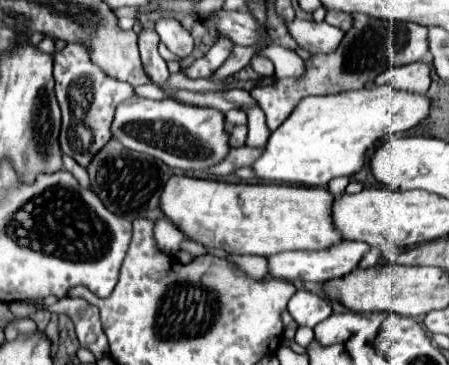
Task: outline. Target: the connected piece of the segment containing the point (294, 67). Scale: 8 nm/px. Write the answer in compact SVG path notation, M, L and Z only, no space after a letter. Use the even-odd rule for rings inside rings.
M271 46L271 48L263 48L261 52L257 52L257 56L269 58L275 68L277 68L277 78L283 76L301 76L303 74L303 60L289 48L283 46Z

